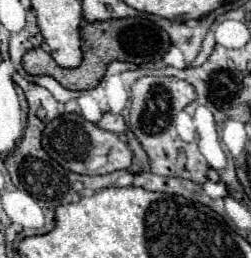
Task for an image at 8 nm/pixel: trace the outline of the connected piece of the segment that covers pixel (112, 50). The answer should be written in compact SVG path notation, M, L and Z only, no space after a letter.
M145 16L121 18L121 20L113 20L113 22L85 24L81 30L81 38L83 38L83 62L79 68L71 68L71 70L61 68L57 62L53 62L49 52L45 52L43 48L33 48L23 56L25 72L37 74L37 76L39 74L53 76L61 86L65 86L69 90L89 90L89 88L95 88L99 84L99 80L105 74L105 68L113 60L123 60L123 62L133 62L133 64L149 64L149 62L161 60L163 54L171 46L167 32Z

